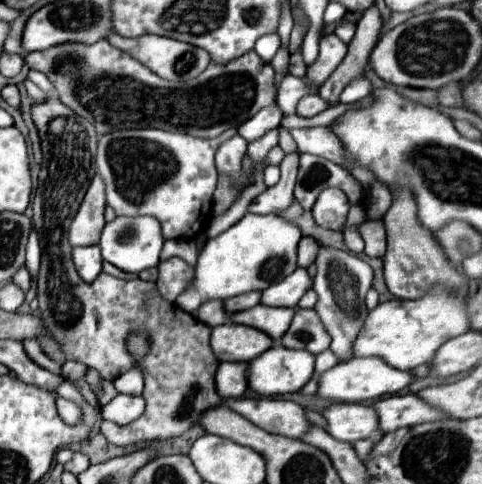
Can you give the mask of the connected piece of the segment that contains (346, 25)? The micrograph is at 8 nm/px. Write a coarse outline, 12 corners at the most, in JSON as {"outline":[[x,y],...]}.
{"outline":[[341,20],[335,28],[345,44],[349,44],[355,34],[355,24]]}

